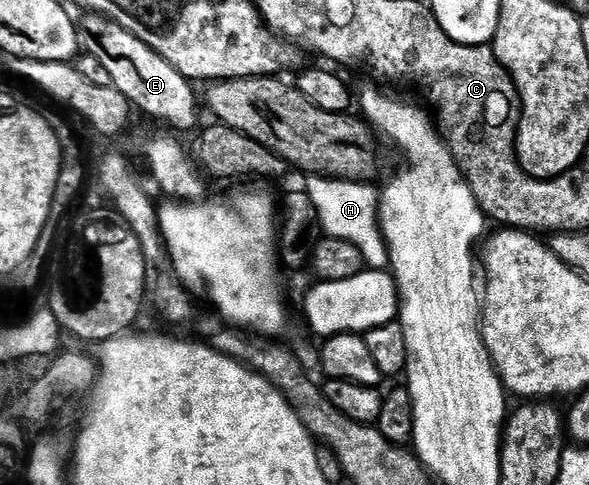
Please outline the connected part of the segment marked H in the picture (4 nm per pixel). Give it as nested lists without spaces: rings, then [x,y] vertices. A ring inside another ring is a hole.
[[[312,176],[307,180],[309,181],[306,183],[308,199],[316,209],[316,217],[322,221],[322,226],[324,222],[323,233],[327,237],[352,242],[365,252],[385,249],[384,235],[380,233],[378,221],[377,191],[372,191],[363,181],[350,182],[323,176]]]

